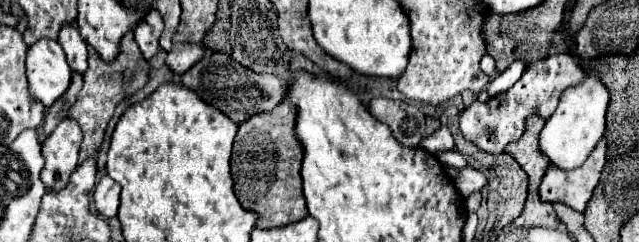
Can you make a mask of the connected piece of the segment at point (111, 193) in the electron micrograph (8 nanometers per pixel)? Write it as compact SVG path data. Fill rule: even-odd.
M102 176L94 188L94 204L102 216L116 216L120 204L120 184L110 176Z

